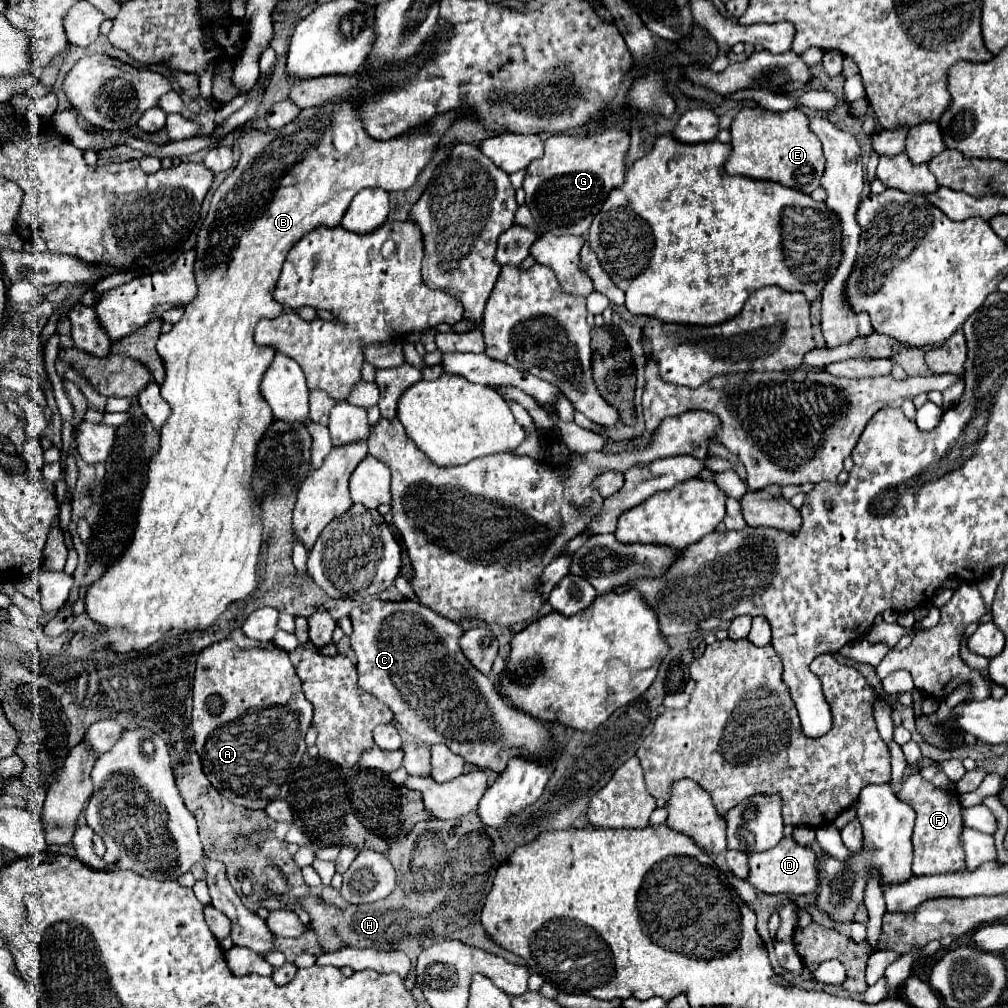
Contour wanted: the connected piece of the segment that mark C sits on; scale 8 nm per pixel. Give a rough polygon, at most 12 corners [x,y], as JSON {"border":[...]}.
{"border":[[411,599],[355,607],[359,689],[409,735],[505,769],[543,723]]}

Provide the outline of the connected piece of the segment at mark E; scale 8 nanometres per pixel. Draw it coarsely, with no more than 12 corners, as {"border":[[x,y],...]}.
{"border":[[741,109],[729,175],[805,195],[825,169],[799,109]]}

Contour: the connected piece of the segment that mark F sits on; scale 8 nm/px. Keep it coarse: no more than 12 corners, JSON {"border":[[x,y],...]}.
{"border":[[915,773],[897,793],[917,813],[913,874],[965,869],[959,799]]}

